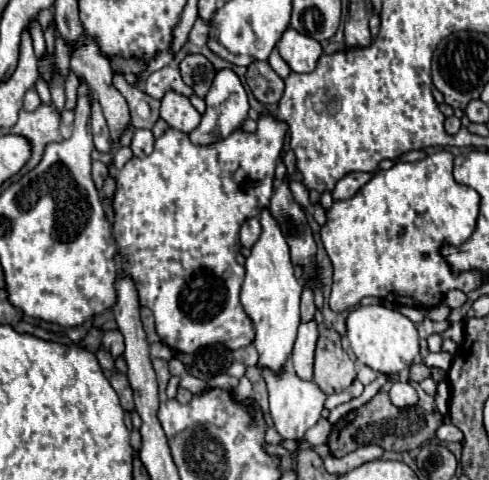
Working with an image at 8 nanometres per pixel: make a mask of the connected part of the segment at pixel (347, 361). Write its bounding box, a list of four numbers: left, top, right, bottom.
[314,329,356,393]

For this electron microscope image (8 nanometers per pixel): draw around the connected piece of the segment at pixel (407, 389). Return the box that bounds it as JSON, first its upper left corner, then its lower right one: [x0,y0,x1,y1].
[388,381,418,407]

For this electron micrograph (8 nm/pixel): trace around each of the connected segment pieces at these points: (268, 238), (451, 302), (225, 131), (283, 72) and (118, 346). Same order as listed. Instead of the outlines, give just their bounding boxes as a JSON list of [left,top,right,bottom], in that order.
[[240,207,302,373],[444,289,466,309],[188,69,250,145],[268,49,290,79],[102,331,124,359]]

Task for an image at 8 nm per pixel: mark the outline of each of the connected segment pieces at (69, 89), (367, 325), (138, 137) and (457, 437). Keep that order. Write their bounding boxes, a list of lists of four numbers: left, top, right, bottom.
[[65,69,79,110],[346,304,420,373],[132,129,154,157],[436,423,462,441]]

